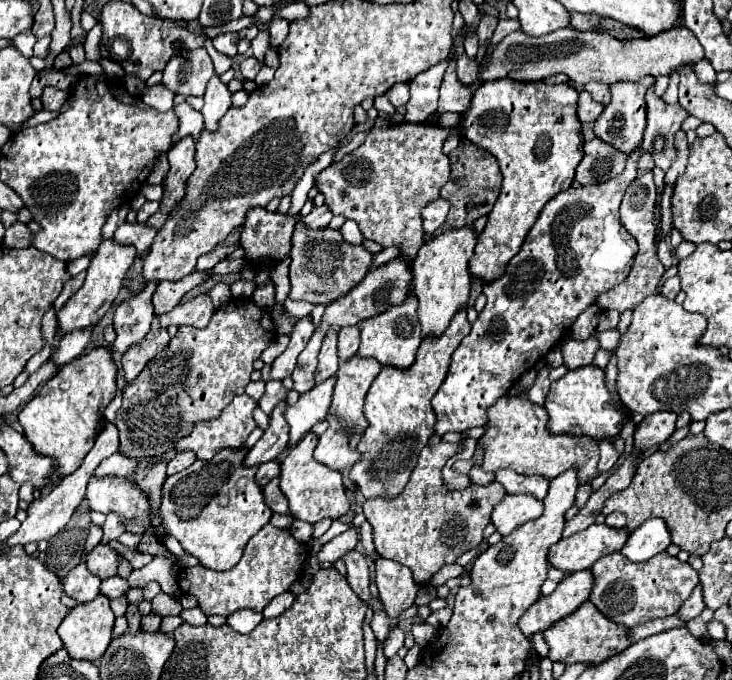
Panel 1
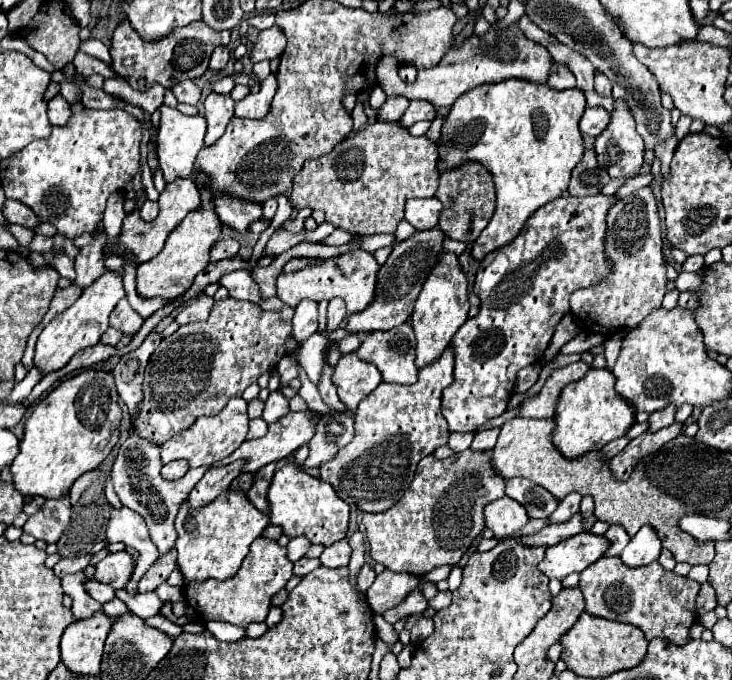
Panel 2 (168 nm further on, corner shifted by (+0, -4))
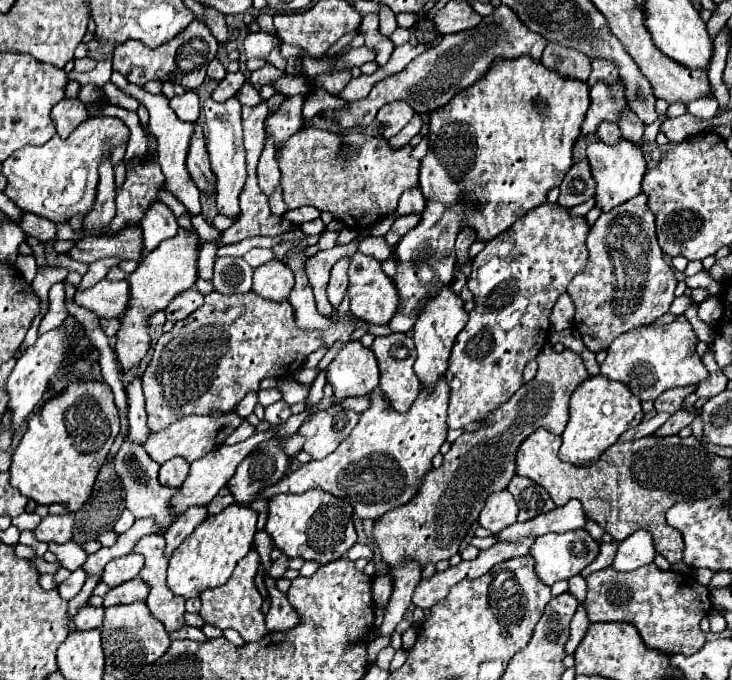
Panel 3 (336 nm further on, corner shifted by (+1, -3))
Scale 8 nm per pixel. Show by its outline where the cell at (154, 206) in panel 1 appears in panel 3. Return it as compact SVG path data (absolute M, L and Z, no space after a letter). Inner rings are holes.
M153 202L141 220L141 228L143 228L143 248L151 252L165 238L173 238L179 226L175 222L175 214L171 212L171 208L167 208L163 202Z

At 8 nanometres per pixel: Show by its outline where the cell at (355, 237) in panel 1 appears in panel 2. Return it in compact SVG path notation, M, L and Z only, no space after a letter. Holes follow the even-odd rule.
M384 233L384 235L372 235L372 237L364 237L362 249L374 253L374 251L380 249L380 247L390 247L394 241L396 241L394 233L392 233L392 235L386 235L386 233Z

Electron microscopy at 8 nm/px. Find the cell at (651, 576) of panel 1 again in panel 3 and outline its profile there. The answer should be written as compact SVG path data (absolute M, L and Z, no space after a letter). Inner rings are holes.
M655 564L633 572L617 572L611 566L591 572L587 578L587 598L583 602L591 622L631 622L643 642L663 654L691 656L705 644L699 622L711 610L709 592L701 584L691 584L683 574L659 570Z

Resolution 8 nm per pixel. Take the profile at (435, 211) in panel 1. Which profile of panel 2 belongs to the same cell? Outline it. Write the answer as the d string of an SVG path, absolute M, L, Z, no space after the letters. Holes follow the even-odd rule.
M436 197L428 199L412 199L406 201L404 207L404 219L414 225L414 229L432 229L438 225L442 205Z

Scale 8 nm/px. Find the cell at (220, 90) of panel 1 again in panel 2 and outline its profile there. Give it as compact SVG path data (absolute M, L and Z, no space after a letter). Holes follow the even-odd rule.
M210 93L204 101L204 117L208 121L208 131L204 137L204 145L216 143L228 125L228 121L234 117L234 99L230 95L218 95Z

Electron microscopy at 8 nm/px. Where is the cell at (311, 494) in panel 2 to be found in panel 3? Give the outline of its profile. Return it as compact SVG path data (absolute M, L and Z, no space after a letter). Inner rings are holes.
M311 488L303 494L277 494L269 500L269 518L265 530L273 536L275 546L289 558L301 556L305 560L317 560L319 564L341 558L357 540L353 520L353 508L343 500Z

